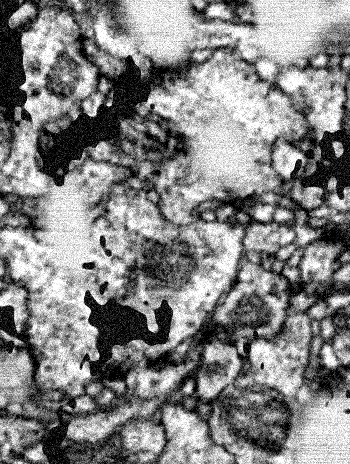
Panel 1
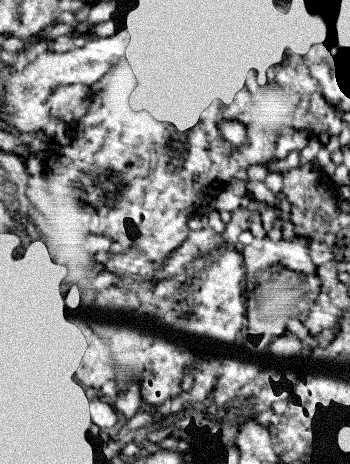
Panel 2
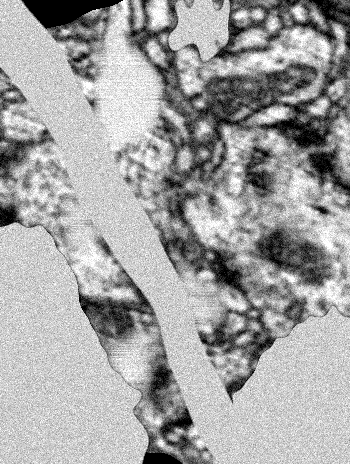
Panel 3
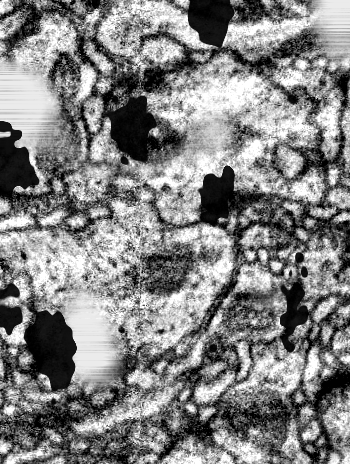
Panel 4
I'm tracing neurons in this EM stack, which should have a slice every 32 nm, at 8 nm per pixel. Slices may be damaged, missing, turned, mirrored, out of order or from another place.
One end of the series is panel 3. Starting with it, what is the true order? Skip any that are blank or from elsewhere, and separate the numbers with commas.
3, 2, 4, 1

